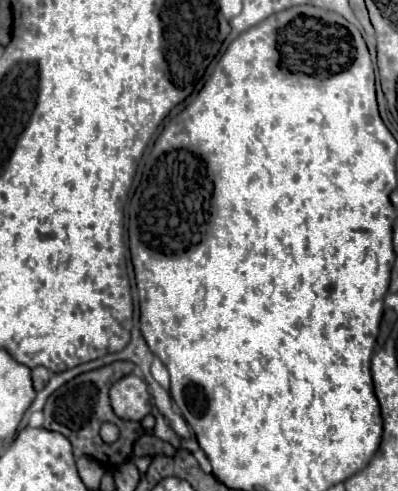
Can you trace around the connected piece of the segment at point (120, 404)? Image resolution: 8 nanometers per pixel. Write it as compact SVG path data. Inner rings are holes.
M135 374L123 376L109 390L113 412L123 420L139 422L151 410L151 396L147 384Z

